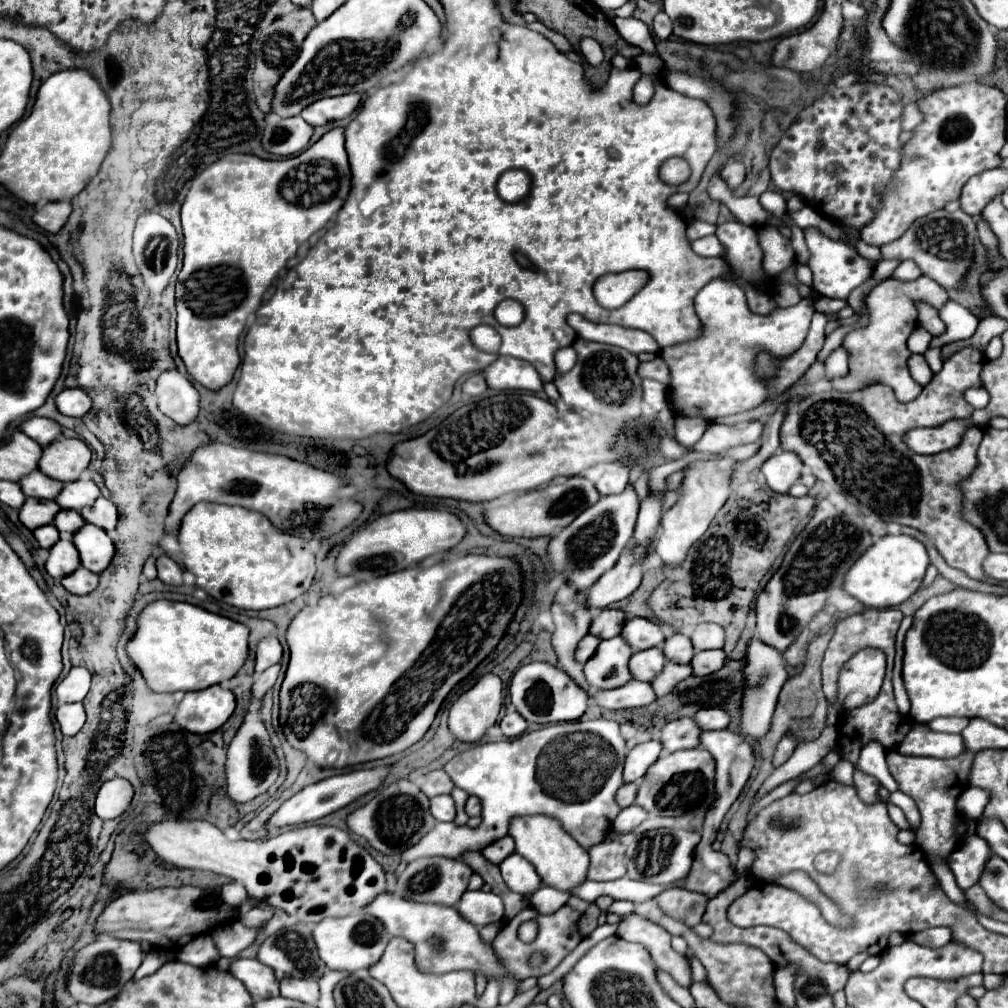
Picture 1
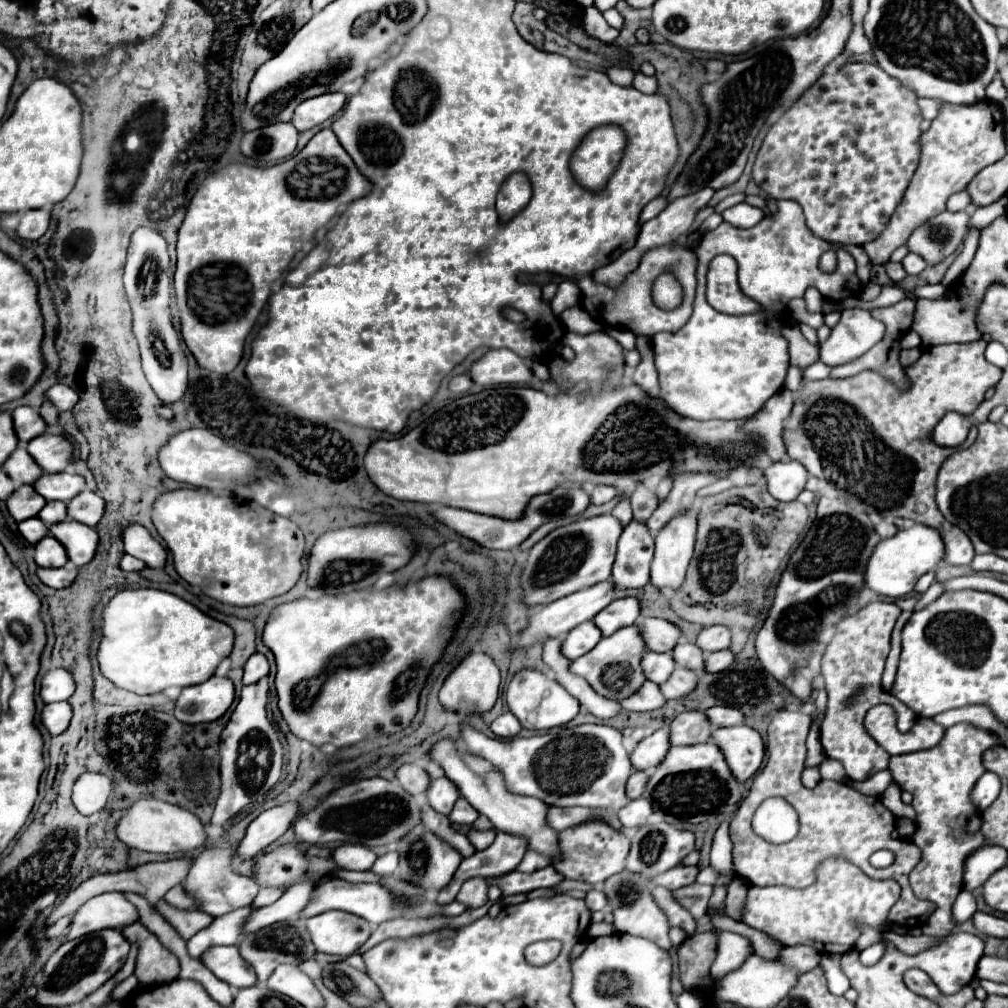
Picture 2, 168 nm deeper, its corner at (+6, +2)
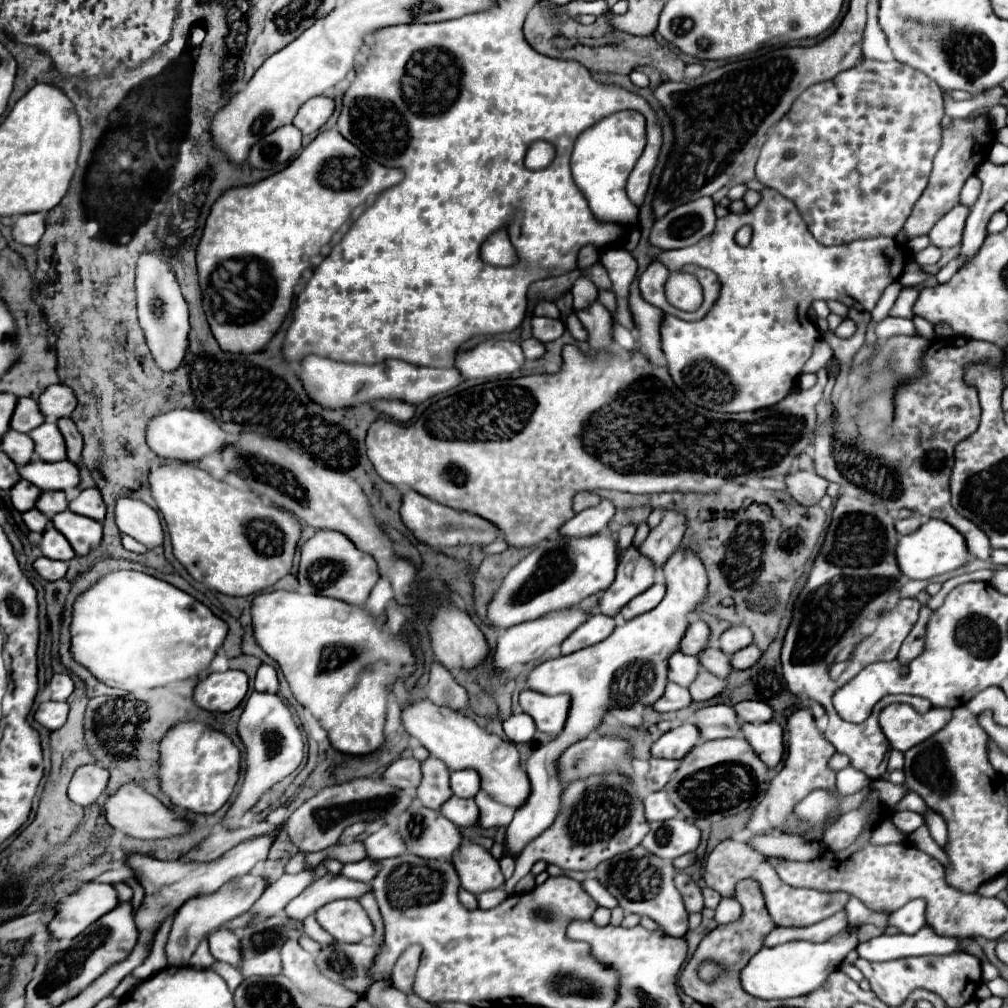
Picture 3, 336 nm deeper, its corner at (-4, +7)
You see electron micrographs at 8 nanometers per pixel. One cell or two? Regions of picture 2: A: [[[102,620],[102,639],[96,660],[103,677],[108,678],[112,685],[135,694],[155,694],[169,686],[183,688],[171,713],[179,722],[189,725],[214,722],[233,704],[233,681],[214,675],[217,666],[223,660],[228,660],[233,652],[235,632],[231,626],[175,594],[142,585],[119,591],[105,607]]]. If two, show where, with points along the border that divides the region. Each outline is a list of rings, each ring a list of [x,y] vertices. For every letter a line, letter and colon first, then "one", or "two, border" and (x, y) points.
A: two, border (214, 675), (200, 683), (191, 684), (183, 688)

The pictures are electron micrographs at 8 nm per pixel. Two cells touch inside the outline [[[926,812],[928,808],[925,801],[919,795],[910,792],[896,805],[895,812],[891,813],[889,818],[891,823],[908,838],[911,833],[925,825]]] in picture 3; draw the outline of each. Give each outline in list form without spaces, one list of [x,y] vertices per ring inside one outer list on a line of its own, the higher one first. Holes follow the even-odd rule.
[[[910,792],[896,805],[895,812],[900,812],[902,809],[912,810],[913,812],[926,816],[928,812],[927,805],[925,801],[919,797],[919,795]]]
[[[902,809],[900,812],[893,812],[889,815],[889,818],[891,819],[891,823],[893,823],[893,825],[907,838],[911,833],[915,833],[917,829],[925,825],[924,816],[908,809]]]

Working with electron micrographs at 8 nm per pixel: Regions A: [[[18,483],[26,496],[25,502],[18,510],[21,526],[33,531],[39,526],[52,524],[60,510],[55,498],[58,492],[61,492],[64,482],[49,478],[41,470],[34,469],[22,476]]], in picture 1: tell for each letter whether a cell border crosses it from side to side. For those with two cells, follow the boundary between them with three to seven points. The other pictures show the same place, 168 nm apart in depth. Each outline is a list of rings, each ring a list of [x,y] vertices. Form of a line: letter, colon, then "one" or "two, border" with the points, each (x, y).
A: two, border (26, 497), (32, 496), (54, 500)

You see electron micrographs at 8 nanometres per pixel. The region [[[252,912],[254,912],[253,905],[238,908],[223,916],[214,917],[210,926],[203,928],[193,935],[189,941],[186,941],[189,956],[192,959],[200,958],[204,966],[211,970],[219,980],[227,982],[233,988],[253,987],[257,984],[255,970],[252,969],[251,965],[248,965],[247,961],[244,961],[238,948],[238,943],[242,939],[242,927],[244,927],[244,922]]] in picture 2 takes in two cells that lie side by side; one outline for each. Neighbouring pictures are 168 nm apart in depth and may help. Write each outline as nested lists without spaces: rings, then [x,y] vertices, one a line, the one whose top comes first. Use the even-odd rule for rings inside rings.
[[[254,906],[238,908],[229,914],[214,917],[210,926],[203,928],[186,941],[187,953],[191,958],[199,959],[204,951],[214,946],[238,945],[242,939],[242,927],[248,916],[254,912]]]
[[[238,945],[214,946],[204,951],[200,961],[219,980],[233,988],[253,987],[257,984],[256,972],[244,961]]]

